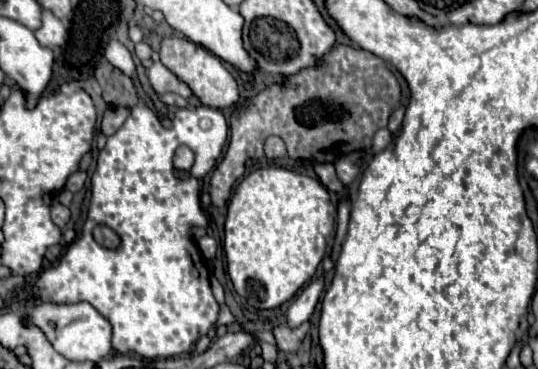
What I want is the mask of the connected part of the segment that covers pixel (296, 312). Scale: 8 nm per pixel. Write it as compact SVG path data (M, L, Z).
M314 278L314 280L294 298L294 302L290 304L288 314L286 314L288 326L300 326L302 322L306 322L306 320L312 316L316 304L318 304L318 298L320 298L320 294L322 294L322 290L324 290L324 280L322 280L322 278Z

